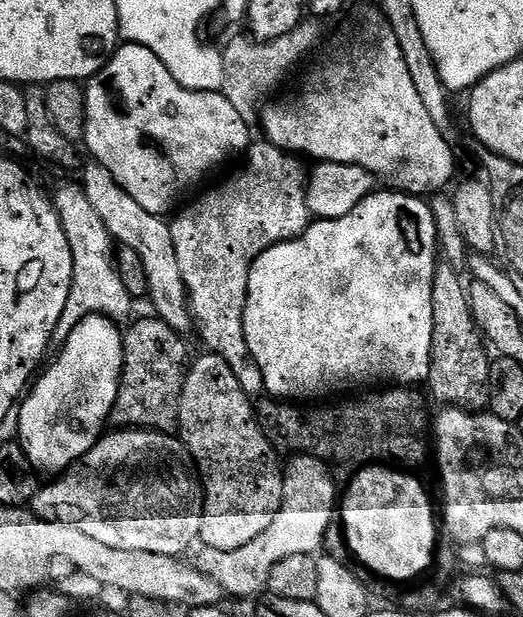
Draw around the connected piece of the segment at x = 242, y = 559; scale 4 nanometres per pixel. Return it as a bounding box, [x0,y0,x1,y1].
[197,455,337,598]

